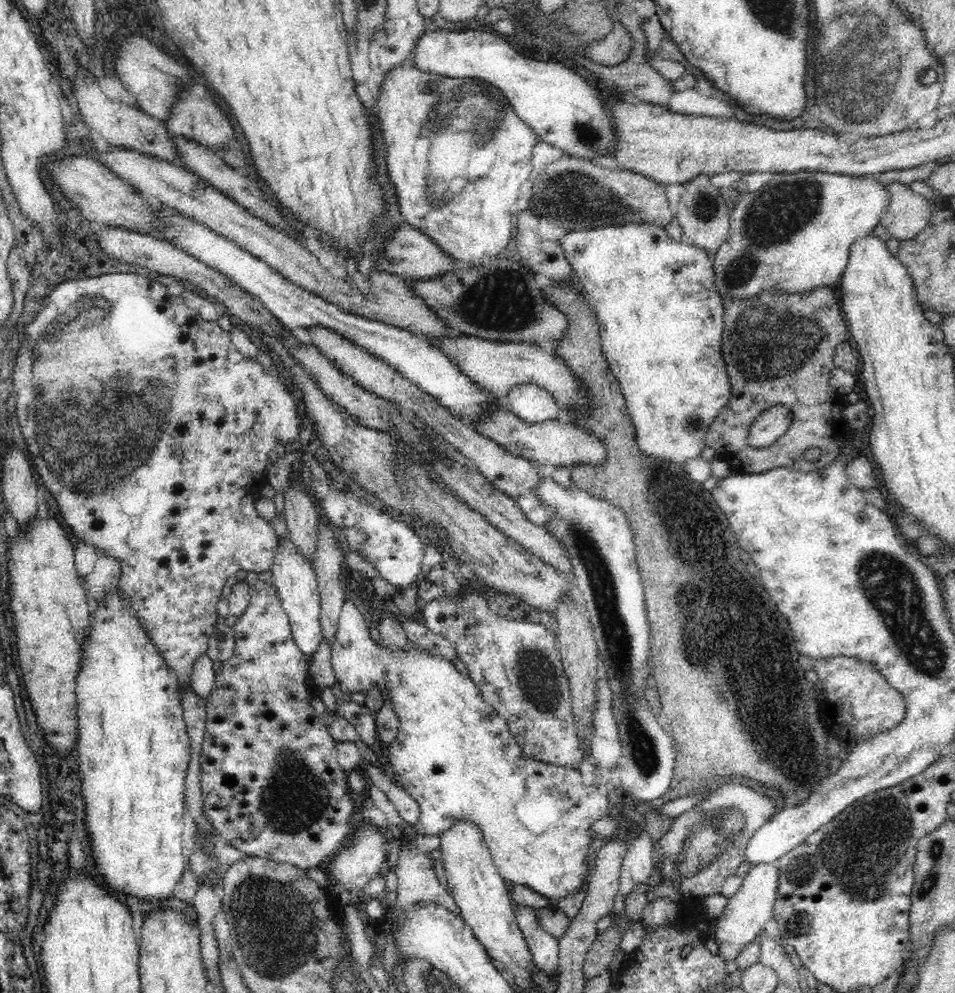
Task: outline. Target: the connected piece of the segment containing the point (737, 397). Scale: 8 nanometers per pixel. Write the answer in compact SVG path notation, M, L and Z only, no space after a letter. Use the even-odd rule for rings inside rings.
M816 287L805 293L780 293L778 289L768 289L752 295L749 299L722 297L724 307L724 336L722 354L726 360L729 385L732 396L723 409L713 418L705 434L705 445L714 448L715 458L730 464L729 470L735 473L762 473L766 470L788 467L798 472L816 472L830 466L840 454L844 434L848 431L843 417L846 402L829 383L830 371L836 347L848 340L848 325L843 316L841 302L838 302L834 288ZM783 404L793 412L788 430L775 443L765 447L748 445L748 432L756 418L772 408ZM818 448L821 456L816 461L808 461L804 452Z

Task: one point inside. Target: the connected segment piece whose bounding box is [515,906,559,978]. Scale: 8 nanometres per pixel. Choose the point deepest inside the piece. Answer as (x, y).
(545, 948)

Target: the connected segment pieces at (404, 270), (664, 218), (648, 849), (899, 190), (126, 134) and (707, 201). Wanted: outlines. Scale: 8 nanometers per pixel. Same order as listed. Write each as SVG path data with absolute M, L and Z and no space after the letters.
M408 224L398 226L396 232L392 234L392 238L386 240L382 247L377 255L380 270L395 274L405 280L426 280L426 278L432 280L432 278L438 278L446 272L452 272L457 262L452 256L443 254L438 245L422 231Z
M562 158L554 159L543 166L537 179L532 184L532 202L530 208L536 217L546 216L554 224L564 224L568 230L592 230L604 225L619 225L620 222L652 222L652 225L666 226L670 224L672 213L668 209L665 186L630 171L614 171L610 167L596 166L596 163L584 162L583 159Z
M643 832L629 842L624 857L624 866L620 872L619 895L622 900L636 886L648 883L652 874L654 842L652 837Z
M898 183L891 189L892 199L880 218L880 224L892 238L901 242L912 240L930 220L930 200Z
M76 68L74 76L72 76L72 84L74 84L74 96L78 100L80 112L84 116L83 121L86 126L93 131L98 130L106 142L127 148L127 150L135 150L138 153L146 153L166 159L166 161L176 162L176 147L172 143L172 135L166 131L165 124L155 117L145 114L141 109L132 108L126 102L112 102L100 88L98 88L98 78L88 70Z
M699 175L694 181L683 185L687 192L682 194L678 205L679 224L683 230L685 241L710 256L719 252L728 236L730 214L722 196L716 194L716 186L712 186L708 175Z

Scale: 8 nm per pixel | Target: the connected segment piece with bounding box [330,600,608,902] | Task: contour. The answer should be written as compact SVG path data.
M346 600L342 608L340 620L338 620L335 641L331 646L332 656L330 656L330 663L333 668L333 674L335 674L336 684L338 684L338 688L344 694L354 694L354 692L366 694L370 688L380 688L382 694L390 696L390 702L396 708L396 714L398 714L398 718L402 722L400 722L400 730L398 730L396 740L390 744L390 750L385 750L388 753L388 766L396 774L400 786L418 803L420 816L418 824L415 824L418 832L423 837L441 836L446 830L452 828L456 822L469 820L482 831L485 844L488 845L489 852L493 858L493 864L497 866L498 872L505 881L514 885L524 885L540 893L540 895L554 900L554 902L558 902L570 893L579 891L586 881L590 882L592 873L587 873L587 853L591 840L597 836L592 832L591 826L596 820L600 820L608 814L608 799L598 792L598 786L594 785L594 781L585 778L574 768L551 765L542 761L536 761L529 756L524 756L520 745L513 739L512 733L508 729L508 723L492 706L485 702L481 690L470 676L463 675L454 667L454 663L449 662L446 658L441 658L440 655L431 654L428 651L419 650L412 641L408 640L405 649L399 651L391 650L386 643L382 644L380 642L378 644L378 642L374 642L370 638L370 632L368 632L370 627L371 625L364 619L355 604Z

